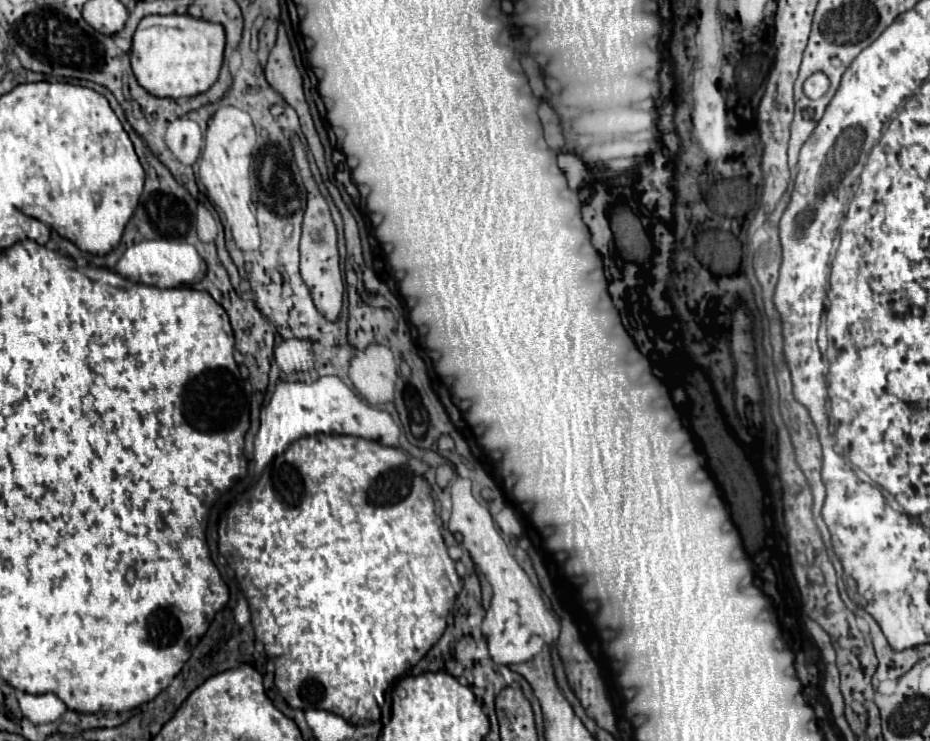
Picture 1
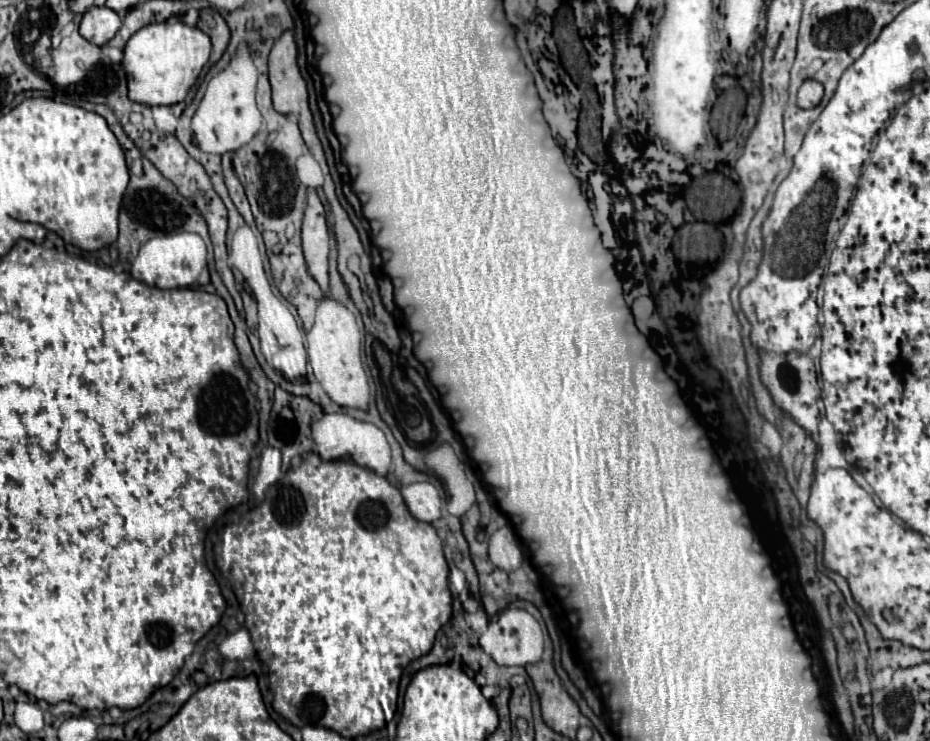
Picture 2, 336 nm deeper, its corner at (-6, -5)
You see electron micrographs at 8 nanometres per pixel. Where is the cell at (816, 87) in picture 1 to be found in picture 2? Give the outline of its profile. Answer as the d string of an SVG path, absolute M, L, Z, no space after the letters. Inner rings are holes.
M807 80L799 88L797 106L799 108L815 108L821 102L821 98L823 98L823 86L819 86L819 82L815 82L815 80Z

